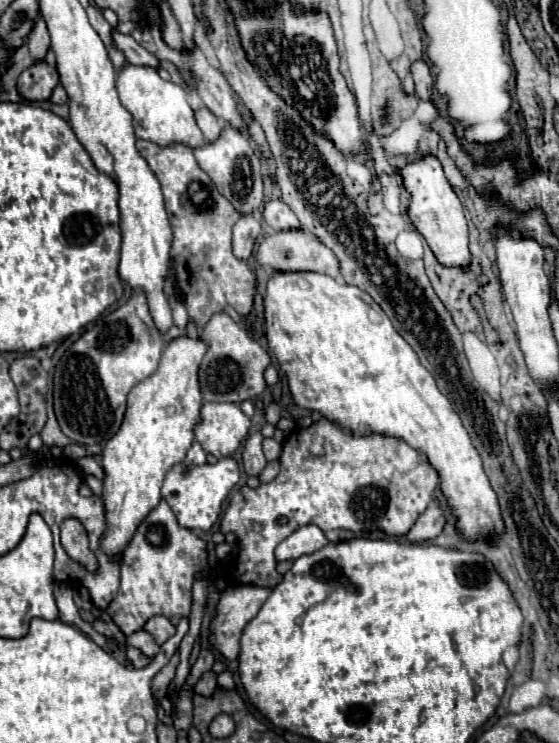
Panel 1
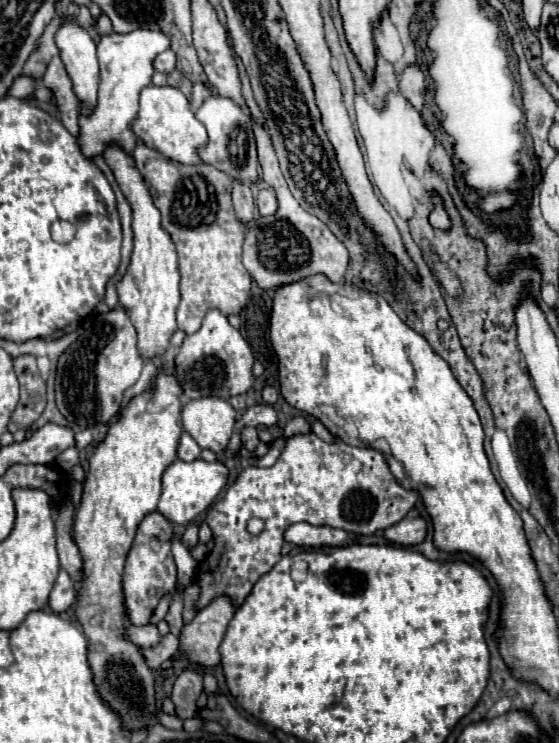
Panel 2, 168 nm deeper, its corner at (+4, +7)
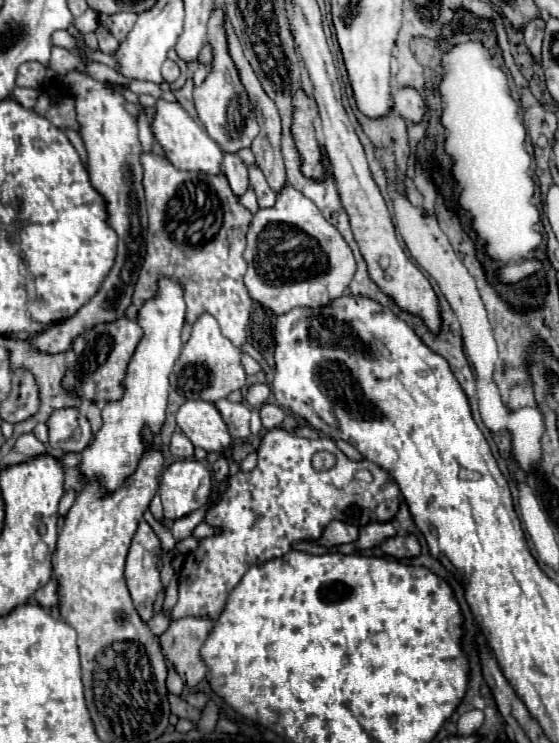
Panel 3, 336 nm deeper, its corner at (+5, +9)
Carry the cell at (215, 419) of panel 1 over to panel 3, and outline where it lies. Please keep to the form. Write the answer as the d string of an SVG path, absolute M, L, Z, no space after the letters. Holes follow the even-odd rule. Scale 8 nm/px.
M187 400L177 412L177 424L183 434L207 452L223 452L231 446L227 424L215 404L205 400Z

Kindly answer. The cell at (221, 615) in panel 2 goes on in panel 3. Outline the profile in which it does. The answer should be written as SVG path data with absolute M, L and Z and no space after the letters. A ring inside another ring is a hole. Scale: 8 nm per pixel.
M209 618L171 620L171 626L159 638L165 658L171 660L171 664L189 688L197 686L207 674L207 666L199 650L211 634L213 624L215 622Z

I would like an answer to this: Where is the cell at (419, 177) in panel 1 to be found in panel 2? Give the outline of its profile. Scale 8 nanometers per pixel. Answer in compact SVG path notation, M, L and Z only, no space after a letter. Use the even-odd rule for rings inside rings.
M434 196L434 210L432 210L432 216L430 216L432 224L436 224L436 228L448 228L448 214L444 212L440 200L436 200Z

